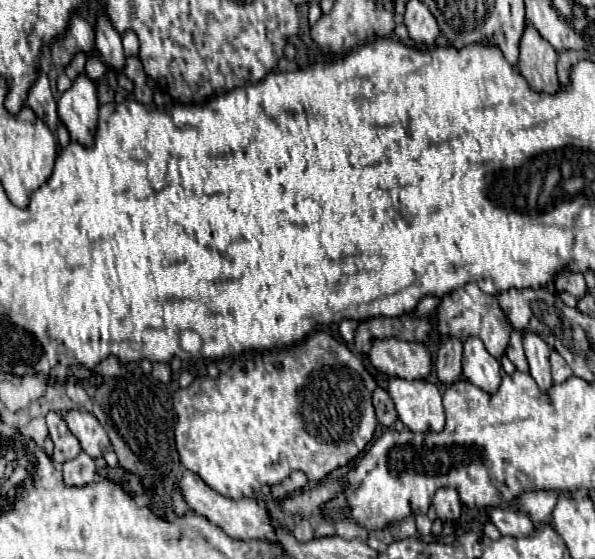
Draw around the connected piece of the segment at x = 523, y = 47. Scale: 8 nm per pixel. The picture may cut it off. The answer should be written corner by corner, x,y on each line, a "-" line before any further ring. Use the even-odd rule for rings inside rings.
526,24
520,38
518,70
530,82
530,86
534,86
534,90
546,90
550,94
558,90
560,82
556,76
556,60
558,54
552,44
544,40
536,28

